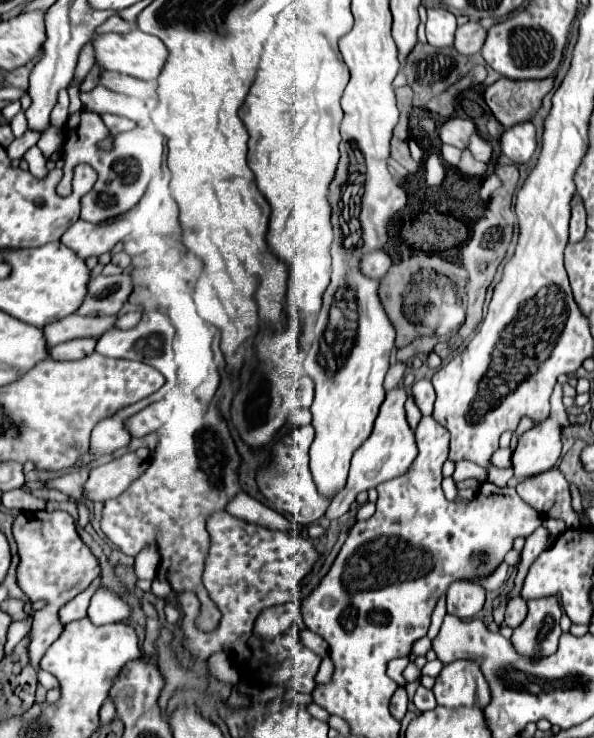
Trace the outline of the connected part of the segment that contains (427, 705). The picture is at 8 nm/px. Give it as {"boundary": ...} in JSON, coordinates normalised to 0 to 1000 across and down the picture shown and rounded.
{"boundary":[[[705,928],[702,939],[699,939],[699,944],[695,944],[695,953],[699,953],[699,958],[702,958],[705,963],[721,963],[736,957],[729,936],[715,934],[712,928]]]}

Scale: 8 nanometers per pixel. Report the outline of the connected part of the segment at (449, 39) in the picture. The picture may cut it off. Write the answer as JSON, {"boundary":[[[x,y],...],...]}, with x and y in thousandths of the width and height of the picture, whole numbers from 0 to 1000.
{"boundary":[[[719,12],[719,56],[729,64],[759,64],[766,53],[769,28],[753,12]]]}

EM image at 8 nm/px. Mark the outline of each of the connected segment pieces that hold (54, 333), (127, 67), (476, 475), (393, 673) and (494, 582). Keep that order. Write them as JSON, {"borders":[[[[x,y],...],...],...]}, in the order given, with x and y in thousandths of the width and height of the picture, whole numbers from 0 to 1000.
{"borders":[[[[116,427],[103,435],[93,435],[79,443],[72,443],[79,467],[99,467],[120,459],[133,459],[133,457],[170,457],[177,449],[184,449],[184,443],[194,443],[197,430],[194,427],[177,427],[177,430],[140,430],[140,427]]],[[[234,39],[217,42],[217,45],[177,45],[167,47],[157,58],[160,72],[163,72],[163,85],[170,85],[177,93],[184,96],[197,96],[197,99],[210,99],[231,107],[244,107],[244,110],[258,110],[268,104],[268,96],[274,93],[274,85],[281,83],[281,64],[274,61],[274,56],[268,56],[261,47],[247,47]]],[[[773,625],[766,627],[766,641],[763,641],[763,649],[766,654],[779,652],[779,649],[806,649],[806,652],[816,652],[820,649],[820,638],[813,633],[806,633],[803,627],[793,627],[793,625]]],[[[685,888],[685,890],[672,890],[672,893],[662,893],[662,898],[652,901],[652,915],[655,915],[662,923],[668,923],[668,928],[682,928],[675,912],[678,912],[678,907],[685,904],[685,898],[689,898],[689,888]]],[[[843,763],[840,766],[840,771],[827,779],[827,782],[820,782],[820,785],[813,785],[813,795],[820,798],[820,801],[837,801],[850,787],[854,787],[854,763]]]]}

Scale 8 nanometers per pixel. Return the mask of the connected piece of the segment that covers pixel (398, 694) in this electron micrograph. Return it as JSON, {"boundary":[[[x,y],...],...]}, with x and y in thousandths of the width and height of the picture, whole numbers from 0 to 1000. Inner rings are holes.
{"boundary":[[[668,931],[668,936],[658,944],[658,969],[665,969],[668,977],[678,974],[682,963],[685,963],[685,953],[689,953],[689,947],[685,947],[682,931]]]}

